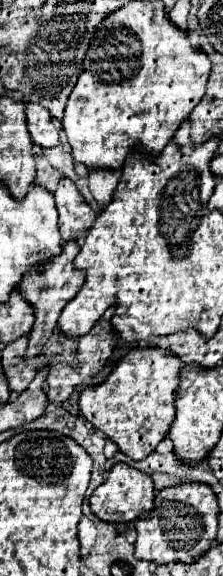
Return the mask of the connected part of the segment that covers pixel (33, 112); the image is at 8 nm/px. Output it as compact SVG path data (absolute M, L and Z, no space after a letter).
M25 102L25 114L27 114L27 128L31 132L31 140L41 148L51 148L59 144L61 132L55 126L53 118L49 116L47 108L41 108L39 104Z

